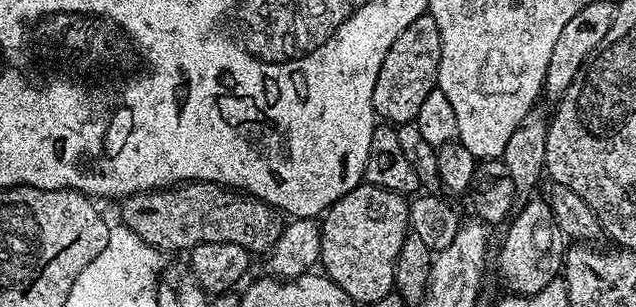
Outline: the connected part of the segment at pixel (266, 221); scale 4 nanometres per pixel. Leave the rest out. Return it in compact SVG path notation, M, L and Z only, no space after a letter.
M186 182L181 186L163 188L157 192L137 192L135 196L125 197L121 201L121 223L139 235L146 244L157 248L163 254L182 252L200 246L204 242L232 242L232 246L244 246L251 254L269 253L278 241L280 231L279 217L275 209L261 200L255 200L246 194L235 194L231 189L209 182Z

